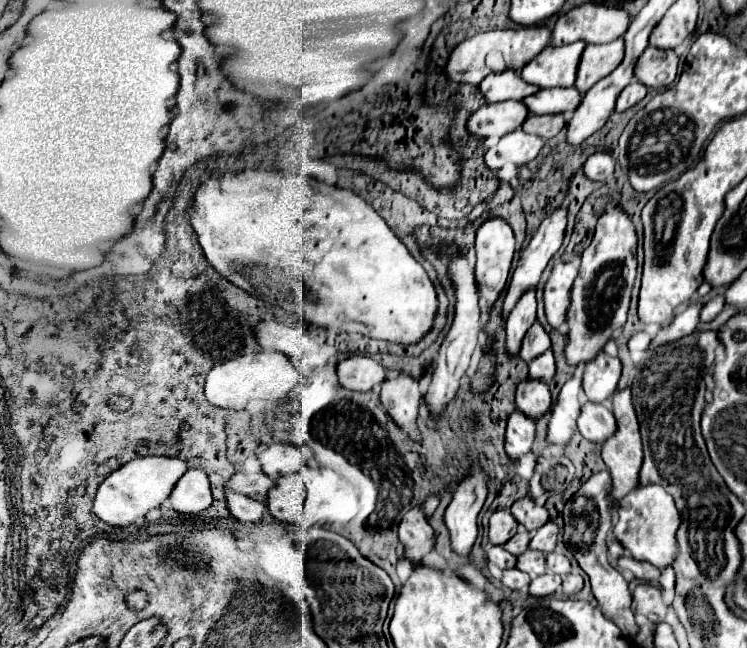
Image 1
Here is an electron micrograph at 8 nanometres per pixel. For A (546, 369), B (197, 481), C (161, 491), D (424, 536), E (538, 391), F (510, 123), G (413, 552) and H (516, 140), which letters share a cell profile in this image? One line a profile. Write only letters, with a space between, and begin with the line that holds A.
A
B
C
D G
E
F
H

